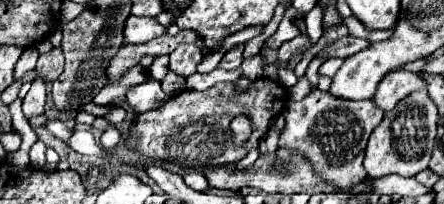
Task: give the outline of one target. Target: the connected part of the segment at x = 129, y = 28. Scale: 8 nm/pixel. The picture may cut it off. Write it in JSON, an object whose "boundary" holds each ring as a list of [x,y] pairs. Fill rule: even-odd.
{"boundary":[[[130,16],[126,20],[124,26],[124,38],[130,44],[140,44],[140,42],[148,42],[156,36],[162,36],[166,32],[166,28],[156,20],[156,18],[138,18],[138,16]]]}

